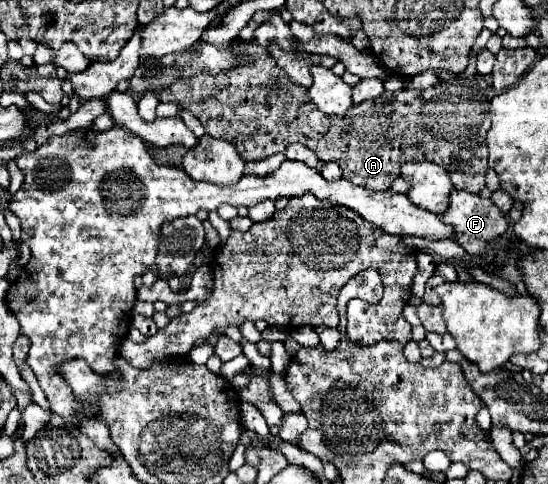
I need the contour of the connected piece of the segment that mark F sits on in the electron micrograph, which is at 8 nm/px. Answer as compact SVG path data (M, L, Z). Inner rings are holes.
M455 189L449 199L449 209L441 215L441 219L455 227L455 241L471 255L483 255L487 251L487 243L507 231L505 215L495 207L495 203L469 191Z

